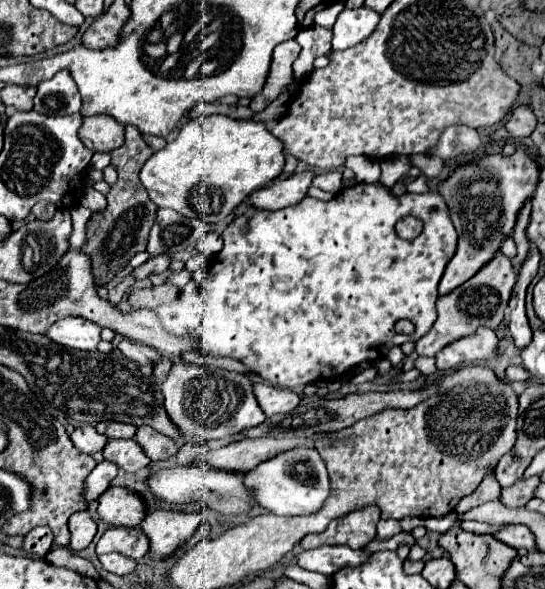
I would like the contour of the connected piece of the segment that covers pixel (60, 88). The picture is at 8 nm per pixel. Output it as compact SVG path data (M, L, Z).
M69 71L57 73L37 87L33 111L41 115L71 115L81 111L81 97Z

